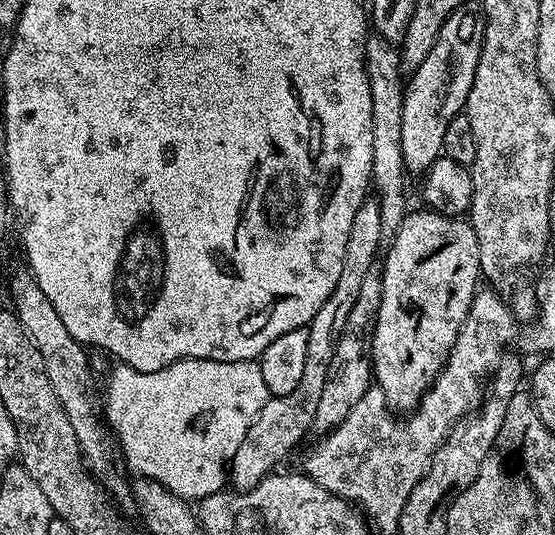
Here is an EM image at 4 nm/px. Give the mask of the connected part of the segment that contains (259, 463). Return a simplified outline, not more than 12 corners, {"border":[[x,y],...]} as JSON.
{"border":[[381,206],[351,222],[343,271],[307,326],[307,367],[227,466],[259,484],[312,430],[337,340],[382,252]]}

